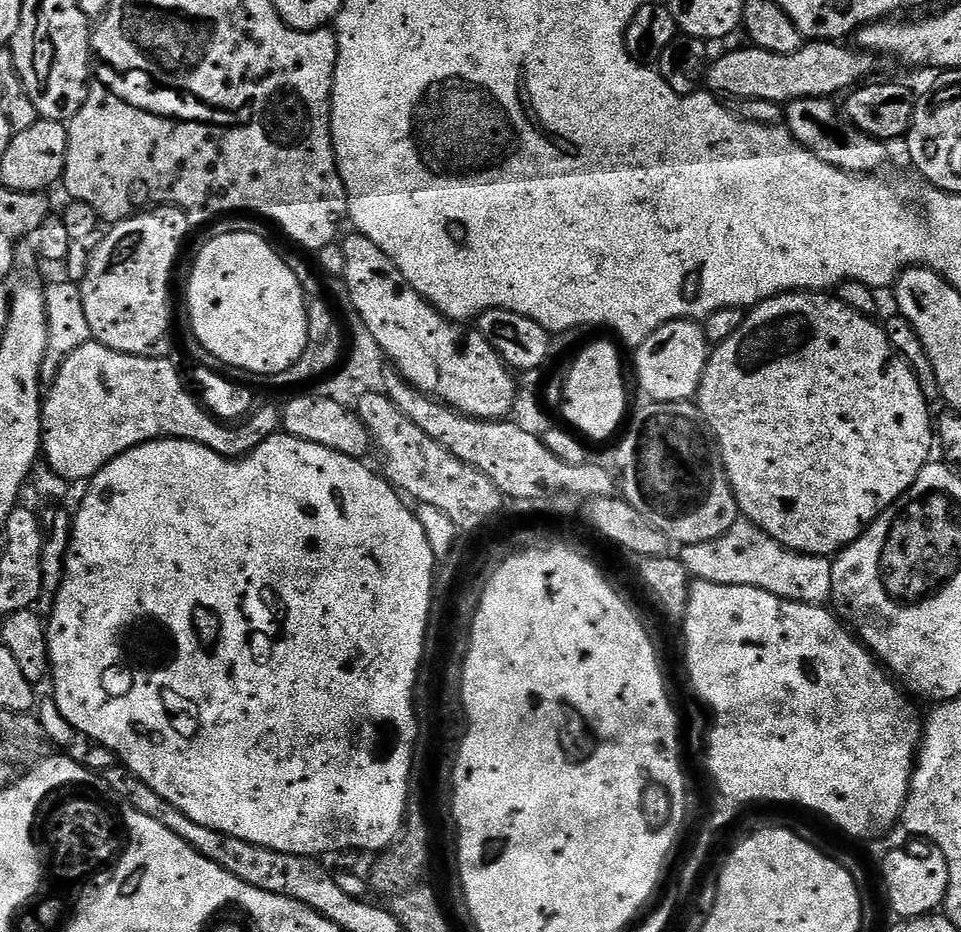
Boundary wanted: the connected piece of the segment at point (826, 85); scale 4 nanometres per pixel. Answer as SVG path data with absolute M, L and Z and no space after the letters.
M817 40L805 43L794 54L774 54L755 46L724 52L716 61L713 59L707 65L702 80L703 83L704 80L708 83L706 88L709 93L719 94L721 97L728 96L727 98L738 100L762 98L781 106L802 98L836 98L839 97L839 92L847 93L861 82L867 81L872 72L873 57L869 53L855 47L843 48L844 46L840 42Z

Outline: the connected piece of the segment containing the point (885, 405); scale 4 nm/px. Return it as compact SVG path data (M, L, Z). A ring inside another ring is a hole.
M785 292L778 296L772 296L768 300L763 300L761 304L756 305L745 315L742 326L738 330L738 334L734 334L734 338L726 338L726 342L715 345L711 349L708 357L708 365L702 374L702 382L700 383L700 391L698 393L698 407L704 416L705 422L720 449L720 457L724 459L724 469L728 471L728 480L732 483L732 489L736 495L736 502L740 505L740 511L748 520L757 524L761 530L765 531L770 538L777 541L784 548L788 548L794 552L804 552L806 555L835 557L844 551L849 544L854 543L862 533L867 530L875 520L882 515L898 497L904 496L906 490L910 490L912 483L918 478L918 474L933 459L932 448L934 452L934 416L932 420L932 412L930 409L930 401L922 394L922 386L918 384L918 378L914 374L914 370L906 362L906 358L902 358L896 352L896 347L890 342L890 338L886 338L883 327L871 316L863 316L858 314L858 310L854 310L850 306L846 306L842 301L837 300L835 295L828 292Z

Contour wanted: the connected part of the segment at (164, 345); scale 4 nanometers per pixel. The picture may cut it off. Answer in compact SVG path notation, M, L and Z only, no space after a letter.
M157 206L111 225L105 231L102 246L98 246L90 270L80 285L86 322L90 322L95 343L131 356L164 358L169 355L172 271L188 236L188 228L190 221L182 209Z

